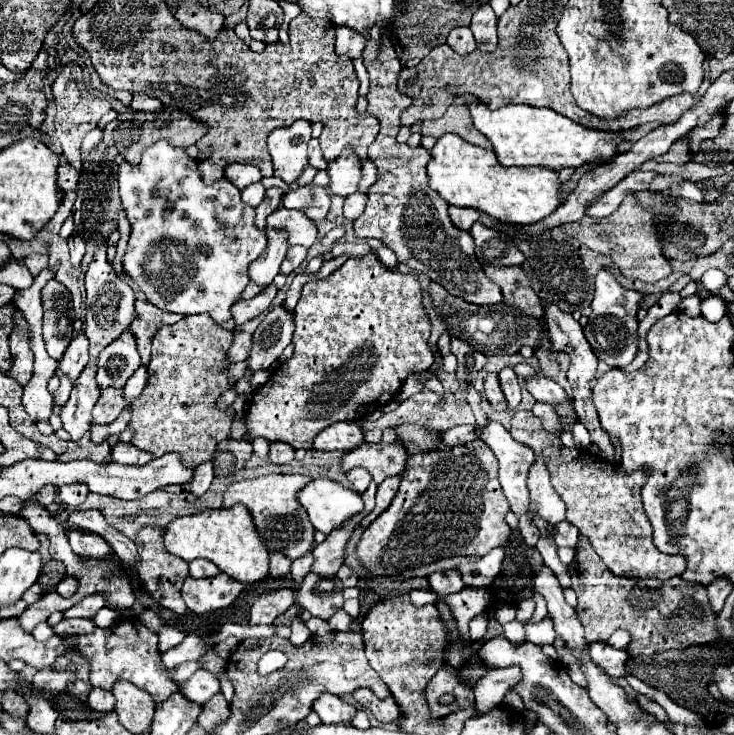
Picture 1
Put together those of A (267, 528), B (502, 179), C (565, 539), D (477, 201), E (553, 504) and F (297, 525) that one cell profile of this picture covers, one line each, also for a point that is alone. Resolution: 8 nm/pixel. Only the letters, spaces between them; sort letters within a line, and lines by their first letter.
A F
B D
C
E

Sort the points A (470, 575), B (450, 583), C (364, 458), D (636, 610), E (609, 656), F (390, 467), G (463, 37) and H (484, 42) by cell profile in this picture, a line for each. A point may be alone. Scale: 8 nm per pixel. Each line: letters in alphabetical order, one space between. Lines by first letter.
A
B
C F
D
E
G
H

